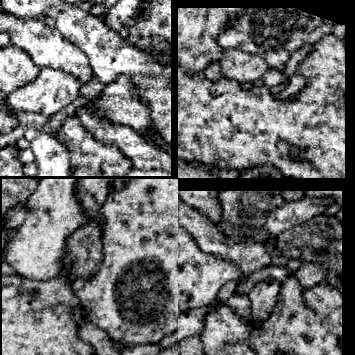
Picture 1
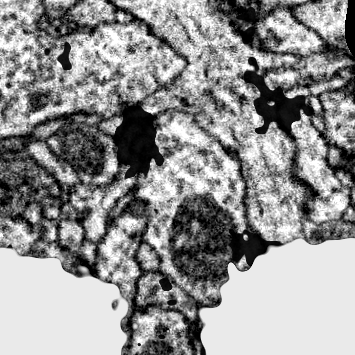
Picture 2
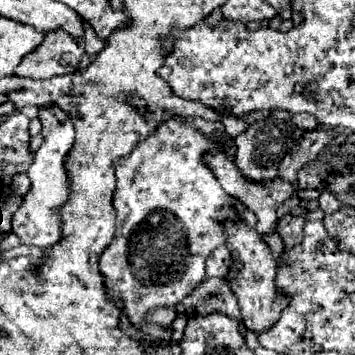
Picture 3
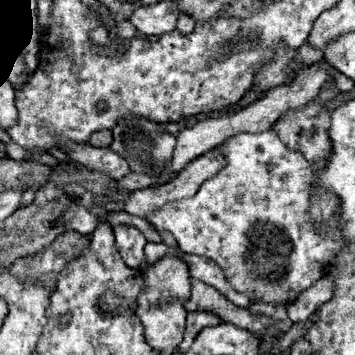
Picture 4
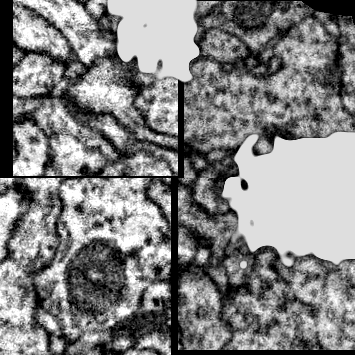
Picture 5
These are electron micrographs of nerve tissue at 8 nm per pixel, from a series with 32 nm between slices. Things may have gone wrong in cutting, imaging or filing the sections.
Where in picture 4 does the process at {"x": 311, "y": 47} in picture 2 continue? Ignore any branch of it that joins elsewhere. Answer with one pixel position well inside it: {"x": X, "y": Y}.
{"x": 353, "y": 57}

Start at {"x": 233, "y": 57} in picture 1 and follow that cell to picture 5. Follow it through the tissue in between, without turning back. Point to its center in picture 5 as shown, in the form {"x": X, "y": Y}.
{"x": 216, "y": 44}

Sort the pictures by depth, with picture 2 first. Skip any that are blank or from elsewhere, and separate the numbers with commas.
2, 3, 5, 1, 4

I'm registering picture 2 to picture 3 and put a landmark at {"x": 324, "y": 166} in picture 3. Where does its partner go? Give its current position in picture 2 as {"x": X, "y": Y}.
{"x": 32, "y": 176}

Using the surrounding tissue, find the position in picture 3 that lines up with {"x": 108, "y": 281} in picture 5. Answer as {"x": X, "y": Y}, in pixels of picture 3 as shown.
{"x": 169, "y": 251}

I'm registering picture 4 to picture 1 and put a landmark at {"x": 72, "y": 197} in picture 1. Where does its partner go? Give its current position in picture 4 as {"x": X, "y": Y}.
{"x": 337, "y": 157}

